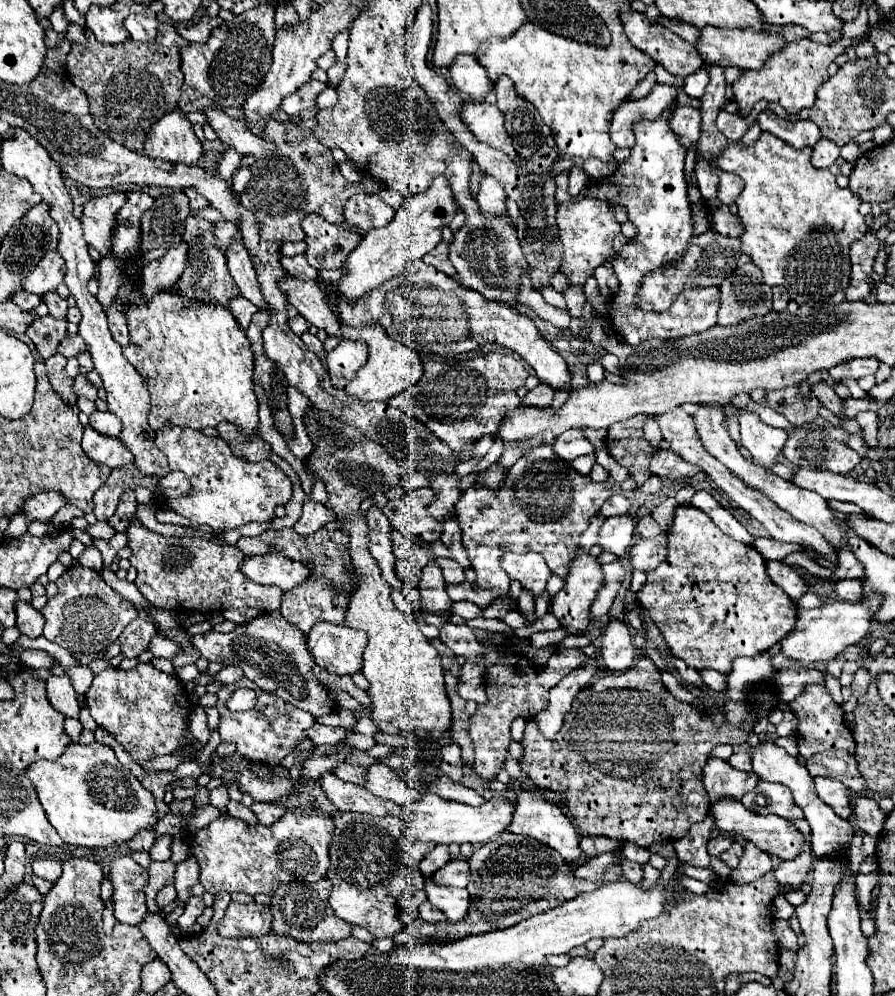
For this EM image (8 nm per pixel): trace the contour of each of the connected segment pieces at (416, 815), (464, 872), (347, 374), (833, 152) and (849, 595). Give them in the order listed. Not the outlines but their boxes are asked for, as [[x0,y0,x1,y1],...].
[[405,793,515,845],[433,857,469,887],[327,339,367,389],[811,137,839,169],[835,579,863,602]]

